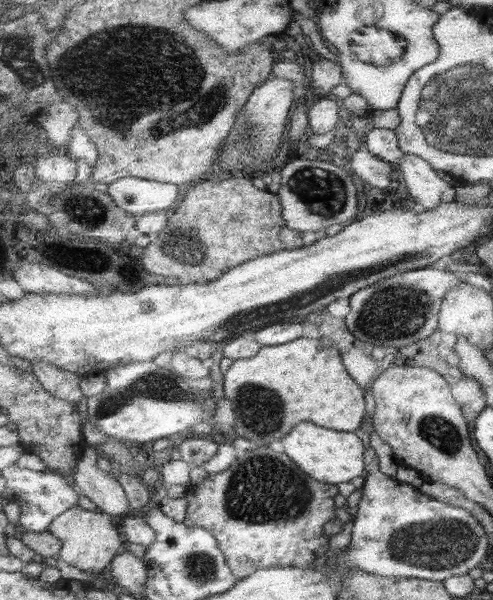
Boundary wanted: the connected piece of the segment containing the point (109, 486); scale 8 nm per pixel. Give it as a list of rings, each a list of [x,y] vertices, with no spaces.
[[[88,445],[77,462],[74,485],[102,511],[121,519],[131,512],[124,488],[98,463],[99,452]]]

